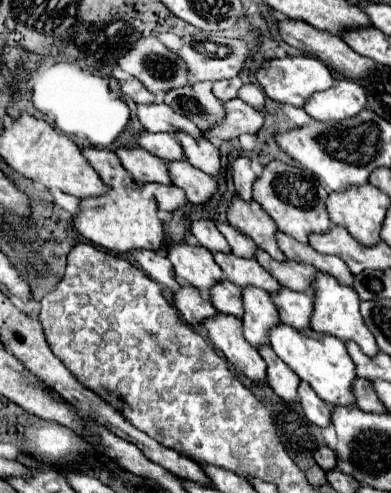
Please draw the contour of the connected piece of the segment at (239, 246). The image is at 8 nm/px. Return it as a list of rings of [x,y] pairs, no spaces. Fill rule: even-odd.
[[[220,222],[218,224],[218,230],[224,234],[224,238],[228,240],[232,252],[240,258],[252,258],[254,256],[254,250],[256,250],[256,244],[244,236],[240,230],[236,230],[234,226],[230,226],[228,222]]]

